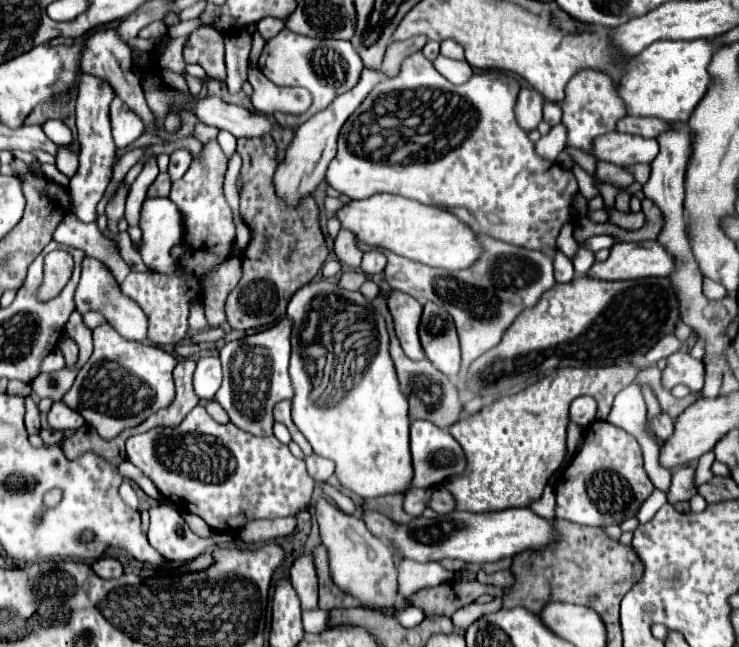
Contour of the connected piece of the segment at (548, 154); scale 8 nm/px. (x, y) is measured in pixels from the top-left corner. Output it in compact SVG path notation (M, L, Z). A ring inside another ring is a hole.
M559 124L551 128L547 136L541 136L535 143L535 151L542 158L555 162L565 148L566 139L567 128L565 124Z

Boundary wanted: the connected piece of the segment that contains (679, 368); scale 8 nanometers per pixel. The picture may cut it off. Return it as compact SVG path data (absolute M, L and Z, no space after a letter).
M685 350L671 354L667 358L667 368L663 370L663 386L671 390L677 384L685 384L693 392L699 392L703 388L703 362L695 360Z

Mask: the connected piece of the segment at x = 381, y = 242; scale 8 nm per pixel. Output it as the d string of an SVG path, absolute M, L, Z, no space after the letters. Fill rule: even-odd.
M375 194L365 200L351 200L335 212L335 218L341 222L341 228L353 232L359 242L379 246L437 268L463 270L477 260L477 254L481 254L477 236L457 216L449 214L445 208L425 206L417 200L395 194Z

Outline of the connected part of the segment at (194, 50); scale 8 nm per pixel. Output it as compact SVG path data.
M211 26L191 32L183 46L183 60L187 64L199 64L213 80L225 80L223 34Z

